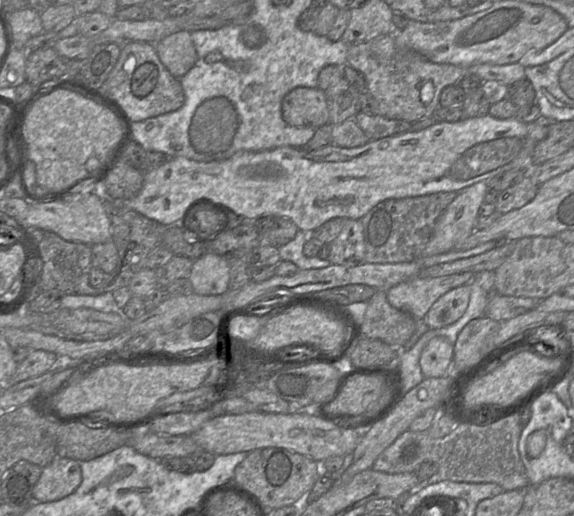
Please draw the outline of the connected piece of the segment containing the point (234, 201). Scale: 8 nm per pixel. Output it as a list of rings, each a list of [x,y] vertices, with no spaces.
[[[486,114],[479,117],[468,117],[456,122],[439,122],[425,129],[408,131],[402,134],[388,136],[378,140],[370,140],[368,143],[360,147],[341,148],[335,145],[327,145],[318,150],[306,151],[301,148],[293,147],[278,147],[266,151],[244,151],[239,152],[232,157],[211,162],[198,162],[190,160],[183,156],[169,157],[161,166],[144,172],[143,186],[141,190],[133,198],[126,201],[108,201],[110,204],[110,219],[113,208],[130,208],[145,216],[150,220],[154,220],[164,226],[181,225],[187,211],[191,209],[199,200],[210,200],[218,204],[219,207],[229,210],[249,220],[257,220],[265,216],[280,216],[293,221],[299,230],[304,232],[312,232],[325,224],[326,222],[335,219],[355,219],[360,220],[364,217],[374,206],[378,203],[388,199],[401,199],[406,197],[424,196],[439,192],[460,192],[462,189],[471,186],[481,181],[488,181],[499,174],[513,169],[525,170],[526,175],[529,176],[531,166],[533,165],[532,154],[536,142],[530,138],[528,134],[528,126],[526,123],[520,121],[517,117],[498,119]]]

